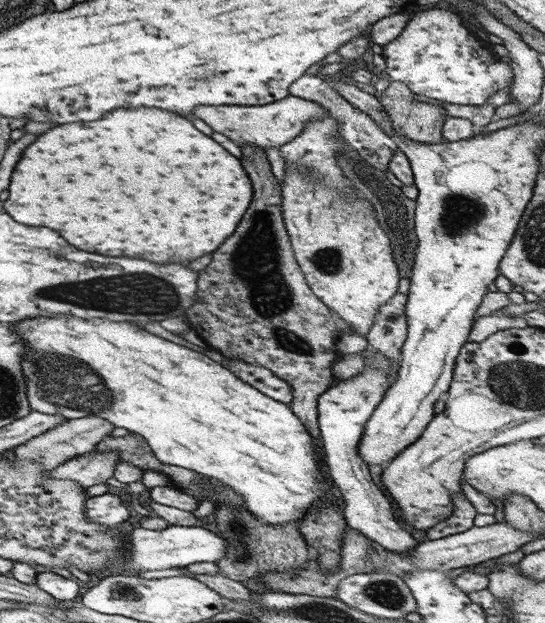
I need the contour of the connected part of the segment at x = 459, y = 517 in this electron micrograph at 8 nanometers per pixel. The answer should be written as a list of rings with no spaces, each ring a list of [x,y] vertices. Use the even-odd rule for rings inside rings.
[[[452,494],[452,514],[445,519],[441,525],[434,526],[425,531],[423,540],[436,540],[438,538],[444,538],[452,534],[458,534],[464,532],[472,527],[472,519],[474,518],[474,507],[470,505],[470,502],[460,494]]]

